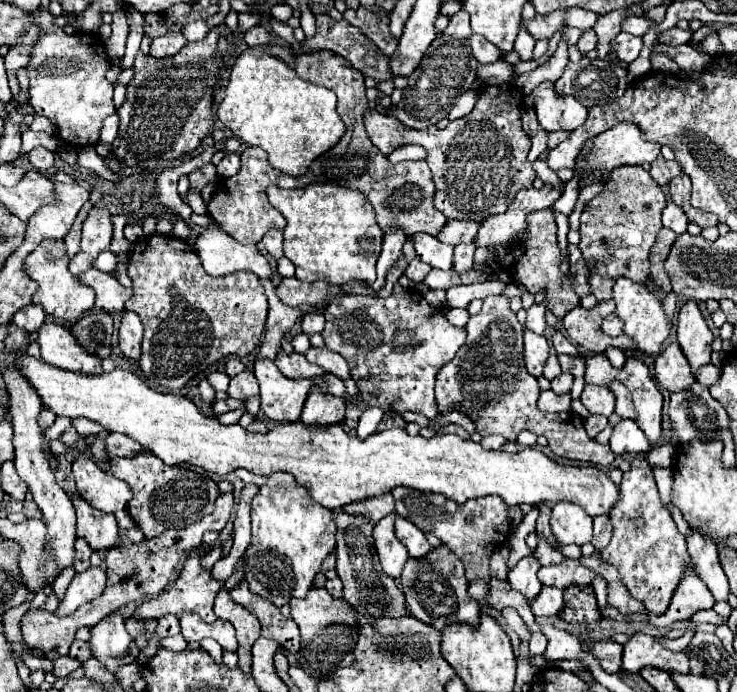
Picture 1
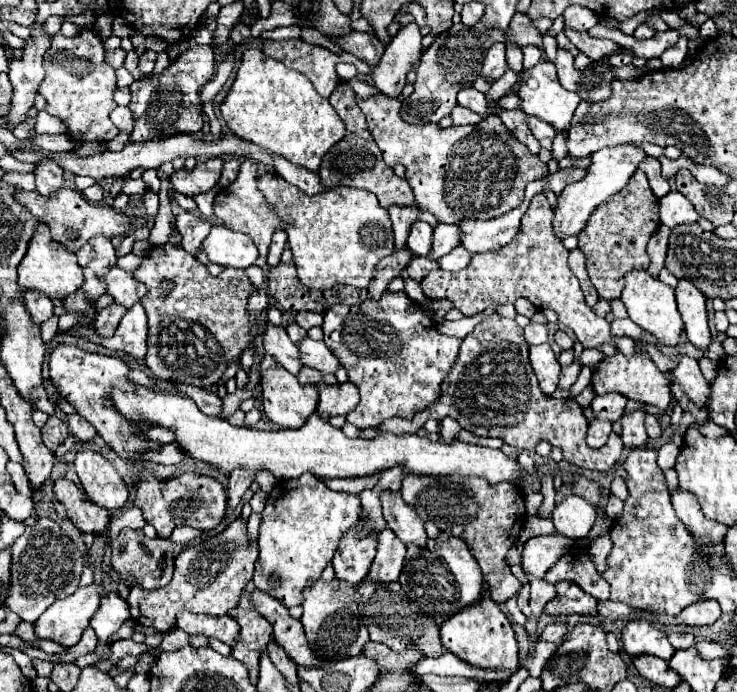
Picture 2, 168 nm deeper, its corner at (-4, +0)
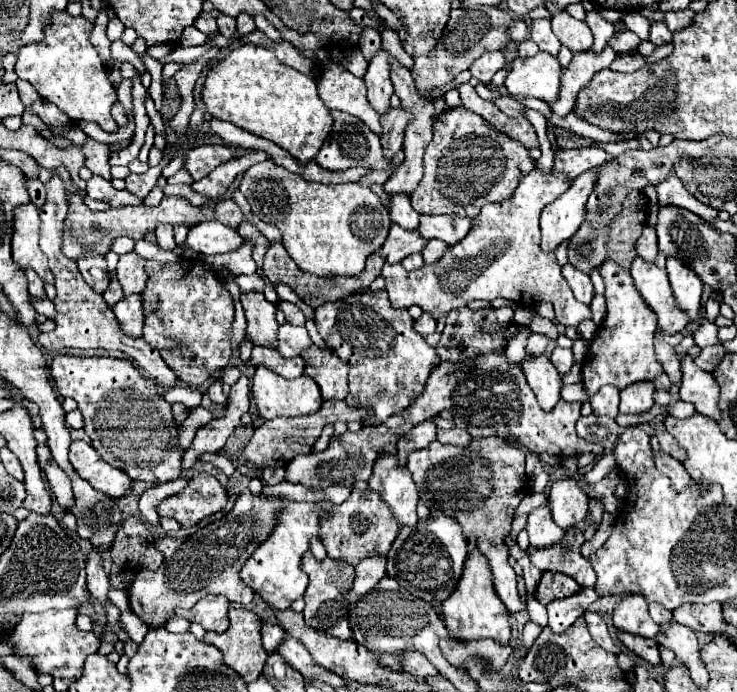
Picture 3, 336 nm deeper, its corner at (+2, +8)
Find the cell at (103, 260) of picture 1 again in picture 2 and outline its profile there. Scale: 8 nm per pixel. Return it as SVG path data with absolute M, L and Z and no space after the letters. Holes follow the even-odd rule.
M133 253L117 259L117 267L123 269L123 271L135 271L135 269L139 267L139 263L141 263L141 257L137 257L137 255L133 255Z

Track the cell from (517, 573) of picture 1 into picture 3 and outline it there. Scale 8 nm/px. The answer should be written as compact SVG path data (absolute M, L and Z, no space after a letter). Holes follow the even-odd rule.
M549 503L533 509L529 513L527 521L527 531L529 531L529 541L533 547L549 547L561 539L565 533L553 519L551 519L551 509Z

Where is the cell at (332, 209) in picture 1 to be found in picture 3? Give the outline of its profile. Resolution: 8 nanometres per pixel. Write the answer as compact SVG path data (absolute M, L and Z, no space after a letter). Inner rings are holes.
M273 161L249 167L243 173L239 189L261 221L281 231L283 245L293 261L313 275L359 275L365 267L365 259L381 247L391 227L385 205L369 187L357 183L309 183Z

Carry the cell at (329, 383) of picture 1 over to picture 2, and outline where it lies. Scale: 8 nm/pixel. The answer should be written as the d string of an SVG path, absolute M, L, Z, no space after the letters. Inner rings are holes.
M303 367L303 371L297 375L297 379L299 379L299 383L321 383L321 381L325 381L327 383L327 379L329 379L329 375L321 375L319 371L315 371L315 369L309 369L309 367Z

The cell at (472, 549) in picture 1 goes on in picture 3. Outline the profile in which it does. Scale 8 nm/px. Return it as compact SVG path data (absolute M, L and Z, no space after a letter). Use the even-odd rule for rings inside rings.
M499 437L471 439L465 447L433 441L429 447L409 455L407 469L413 473L421 501L427 507L437 507L445 515L455 517L463 535L473 539L475 547L489 559L489 567L495 577L495 591L509 613L525 611L527 601L519 595L517 575L507 561L509 553L503 543L505 535L511 531L515 507L527 493L531 493L531 479L525 473L525 451L521 447L507 445Z

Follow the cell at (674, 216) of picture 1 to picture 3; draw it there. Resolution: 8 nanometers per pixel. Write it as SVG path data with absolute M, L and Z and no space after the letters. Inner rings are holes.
M669 175L663 183L657 185L657 193L659 193L659 205L677 205L683 209L693 211L695 215L699 215L703 221L711 223L717 217L717 211L701 201L697 201L681 183L681 179L677 175Z

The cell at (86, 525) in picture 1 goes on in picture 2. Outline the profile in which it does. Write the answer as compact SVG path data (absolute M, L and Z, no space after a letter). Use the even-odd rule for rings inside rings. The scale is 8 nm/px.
M61 477L55 481L53 491L55 491L57 499L67 507L67 515L79 531L91 533L91 535L101 535L107 529L107 525L109 525L107 509L91 503L85 497L83 489L79 489L73 481Z

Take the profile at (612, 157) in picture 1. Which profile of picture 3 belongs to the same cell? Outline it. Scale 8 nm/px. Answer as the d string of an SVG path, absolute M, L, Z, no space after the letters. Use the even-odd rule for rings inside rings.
M599 169L579 175L569 191L541 213L541 249L545 253L555 251L563 241L567 241L581 225L581 219L585 219L585 203L597 179L597 171Z

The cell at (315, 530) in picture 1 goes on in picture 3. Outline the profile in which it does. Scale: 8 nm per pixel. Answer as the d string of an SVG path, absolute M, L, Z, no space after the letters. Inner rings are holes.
M285 503L285 509L279 515L279 523L273 535L257 547L257 551L247 559L241 569L241 579L249 585L261 599L275 611L287 609L295 599L299 599L307 589L307 575L301 571L301 557L309 551L309 539L317 537L317 527L321 521L321 509L329 509L333 503Z

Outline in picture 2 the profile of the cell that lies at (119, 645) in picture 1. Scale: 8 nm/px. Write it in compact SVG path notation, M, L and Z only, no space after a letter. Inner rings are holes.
M109 593L109 595L105 595L97 613L93 615L91 627L95 629L101 643L111 645L113 643L111 637L119 631L119 627L123 625L125 619L129 619L129 607L127 607L125 599L121 599L117 593Z

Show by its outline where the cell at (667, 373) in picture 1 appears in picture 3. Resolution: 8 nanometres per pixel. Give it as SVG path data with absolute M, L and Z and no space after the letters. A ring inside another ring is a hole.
M689 355L683 357L681 371L683 371L683 381L681 381L679 397L685 403L691 403L699 415L719 421L721 419L721 411L717 407L719 387L713 375L699 369Z

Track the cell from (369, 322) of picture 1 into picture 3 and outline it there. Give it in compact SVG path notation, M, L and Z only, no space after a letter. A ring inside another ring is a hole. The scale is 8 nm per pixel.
M387 291L363 293L363 295L349 295L339 301L329 301L315 309L315 323L323 341L341 357L341 361L349 363L349 395L345 403L349 407L365 407L373 413L377 423L385 423L397 411L409 407L409 403L421 395L425 389L425 381L431 369L437 365L437 351L435 347L427 345L423 335L413 331L413 319L407 309L393 309Z

